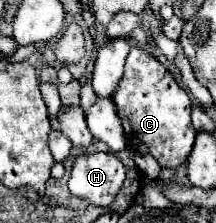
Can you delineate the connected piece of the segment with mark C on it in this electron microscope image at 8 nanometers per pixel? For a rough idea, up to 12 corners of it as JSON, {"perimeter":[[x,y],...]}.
{"perimeter":[[131,47],[113,103],[129,149],[187,161],[191,101],[153,55]]}

